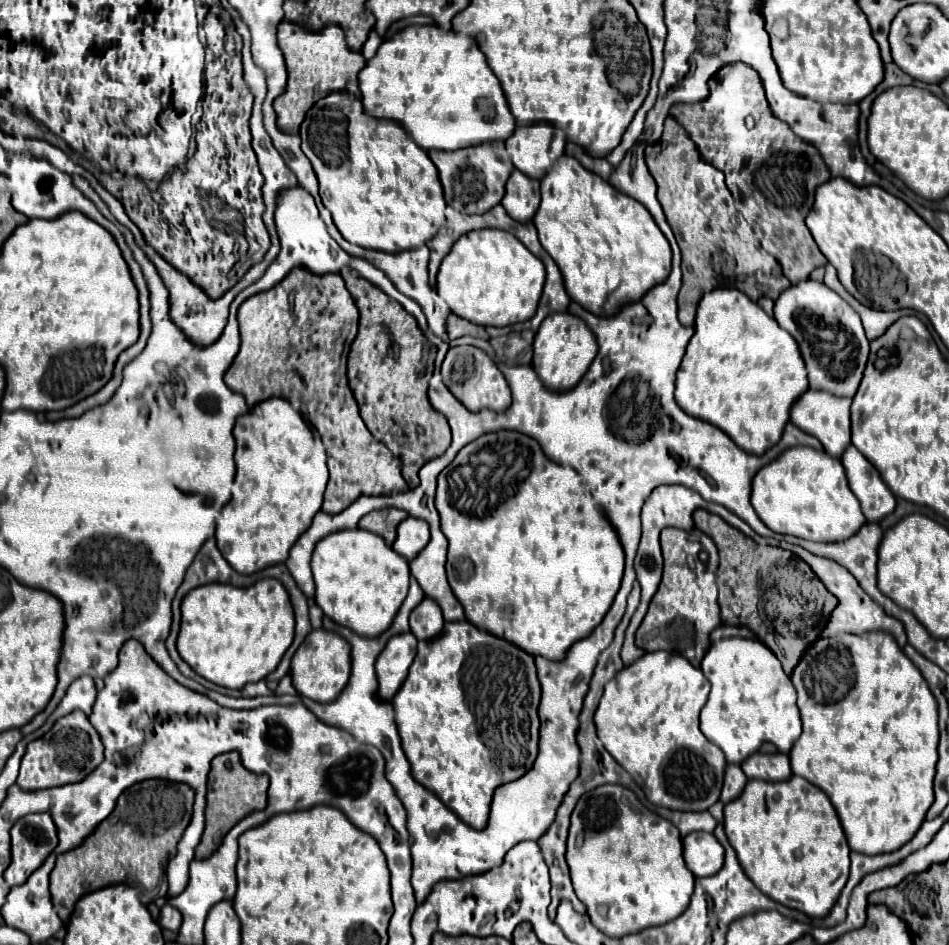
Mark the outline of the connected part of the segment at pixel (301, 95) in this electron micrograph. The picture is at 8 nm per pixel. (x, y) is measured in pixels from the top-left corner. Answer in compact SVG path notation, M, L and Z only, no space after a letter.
M284 20L278 26L278 46L286 58L288 84L284 94L280 94L274 104L284 104L284 112L292 112L288 120L304 120L306 112L328 92L346 90L360 96L358 72L366 66L366 60L360 52L348 48L340 26L332 24L318 32L308 32L306 28Z

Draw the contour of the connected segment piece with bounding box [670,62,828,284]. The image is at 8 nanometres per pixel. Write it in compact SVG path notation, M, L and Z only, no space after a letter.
M726 64L722 66L708 82L710 96L696 104L674 104L670 108L670 114L688 130L690 138L698 146L700 156L724 172L726 186L732 192L738 208L742 210L744 218L752 224L760 244L780 262L784 276L796 284L810 276L810 272L818 266L826 264L824 254L816 246L810 230L804 224L804 218L812 210L814 204L814 190L822 182L828 180L828 168L820 156L820 152L798 138L790 126L782 120L778 120L764 96L764 86L760 82L760 76L746 64Z

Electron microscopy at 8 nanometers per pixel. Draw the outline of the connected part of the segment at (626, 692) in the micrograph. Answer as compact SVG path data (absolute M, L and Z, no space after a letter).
M648 652L640 660L624 666L608 684L604 686L604 696L600 698L598 710L594 714L598 738L606 750L620 762L620 766L640 784L646 798L656 806L666 806L670 810L708 810L720 798L722 778L726 768L724 752L708 742L708 738L698 728L698 714L706 704L710 692L710 682L700 668L694 668L682 656L670 652Z

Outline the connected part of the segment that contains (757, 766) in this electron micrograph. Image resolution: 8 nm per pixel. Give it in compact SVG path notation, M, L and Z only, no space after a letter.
M756 752L748 756L748 760L744 760L740 766L748 778L760 778L768 782L780 782L792 776L790 758L788 754L782 754L782 752L776 752L776 754Z

